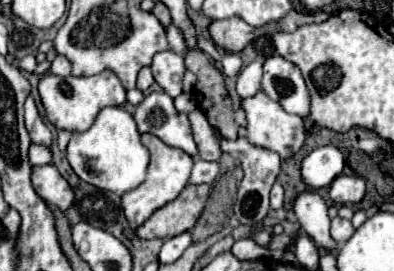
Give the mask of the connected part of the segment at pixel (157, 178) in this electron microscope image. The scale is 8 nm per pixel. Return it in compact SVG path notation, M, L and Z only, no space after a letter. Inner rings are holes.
M144 134L142 144L150 150L150 156L152 156L150 166L148 166L148 176L136 190L130 190L122 196L122 208L124 208L124 214L132 228L138 228L158 208L172 202L184 190L184 186L188 184L192 164L194 164L194 158L190 154L184 154L184 150L180 150L180 148L172 148L172 146L160 142L160 138L156 138L154 134Z

